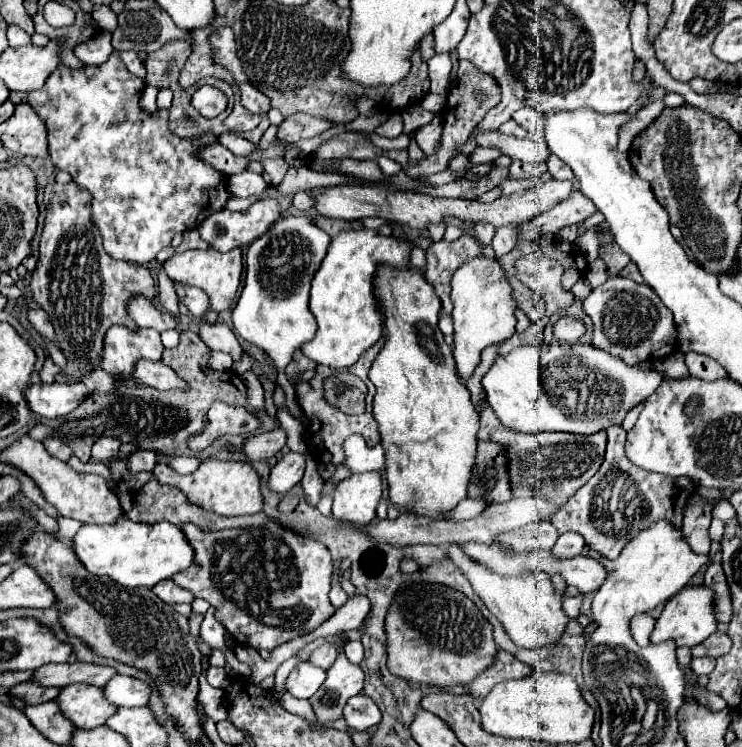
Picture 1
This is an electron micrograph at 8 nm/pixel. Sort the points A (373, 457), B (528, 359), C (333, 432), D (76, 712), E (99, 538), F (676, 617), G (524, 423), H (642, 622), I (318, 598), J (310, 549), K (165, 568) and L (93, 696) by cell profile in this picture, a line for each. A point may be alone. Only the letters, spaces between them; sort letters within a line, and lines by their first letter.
A
B G
C
D L
E K
F
H
I J

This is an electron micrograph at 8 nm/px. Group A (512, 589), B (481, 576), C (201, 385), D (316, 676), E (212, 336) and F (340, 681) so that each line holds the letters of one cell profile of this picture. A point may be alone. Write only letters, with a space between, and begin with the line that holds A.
A B
C
D
E
F

